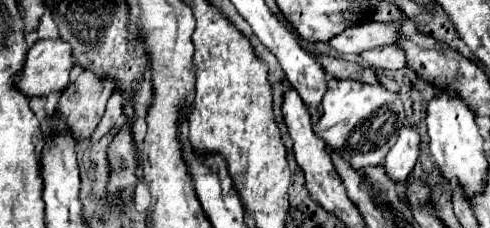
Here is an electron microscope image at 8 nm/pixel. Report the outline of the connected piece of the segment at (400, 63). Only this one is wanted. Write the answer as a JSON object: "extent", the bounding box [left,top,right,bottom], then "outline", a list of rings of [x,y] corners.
{"extent":[359,46,405,70],"outline":[[[385,46],[385,48],[373,48],[365,50],[359,54],[369,66],[373,68],[383,68],[383,70],[397,70],[405,66],[405,56],[401,50],[395,46]]]}

